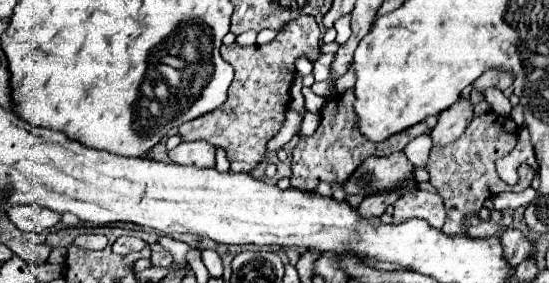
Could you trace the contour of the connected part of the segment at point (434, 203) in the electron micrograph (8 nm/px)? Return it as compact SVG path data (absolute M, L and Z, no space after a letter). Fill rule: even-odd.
M413 189L405 195L401 195L393 207L395 207L393 223L401 223L411 217L421 217L421 219L429 221L429 225L433 225L433 227L443 227L445 207L443 207L443 199L437 193Z

